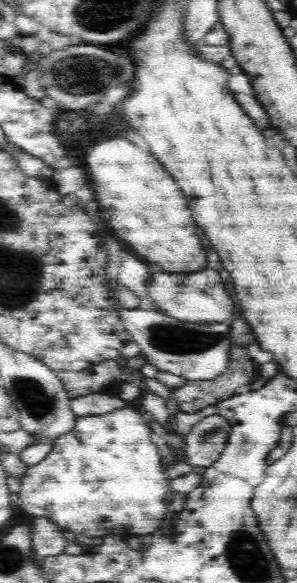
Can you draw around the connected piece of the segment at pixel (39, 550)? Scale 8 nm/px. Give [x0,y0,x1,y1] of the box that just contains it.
[32,517,69,564]

